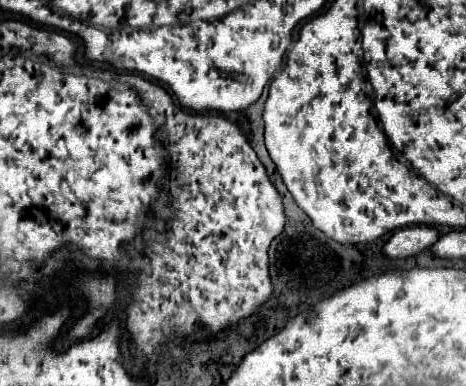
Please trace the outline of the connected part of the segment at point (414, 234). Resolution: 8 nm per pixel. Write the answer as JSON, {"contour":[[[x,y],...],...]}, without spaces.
{"contour":[[[410,226],[404,230],[396,230],[384,246],[384,254],[388,258],[412,258],[432,246],[438,240],[438,230],[428,226]]]}

